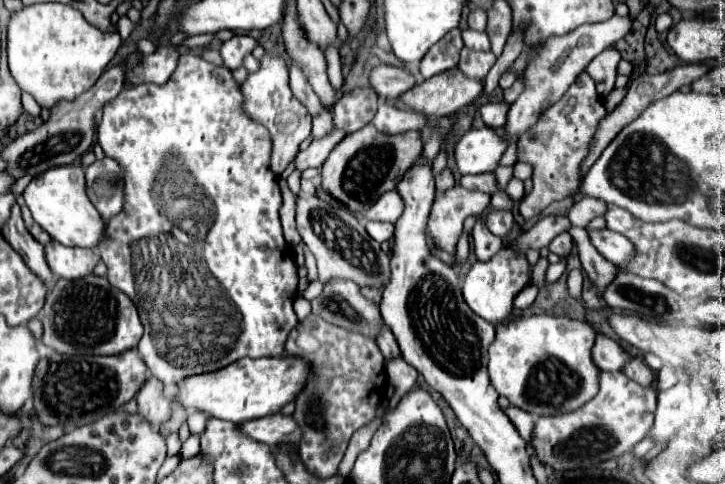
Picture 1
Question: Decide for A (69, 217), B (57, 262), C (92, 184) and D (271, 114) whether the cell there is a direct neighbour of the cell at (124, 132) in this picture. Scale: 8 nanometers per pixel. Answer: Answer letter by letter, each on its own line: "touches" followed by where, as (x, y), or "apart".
A: touches (103, 236)
B: touches (98, 253)
C: touches (123, 187)
D: touches (262, 125)

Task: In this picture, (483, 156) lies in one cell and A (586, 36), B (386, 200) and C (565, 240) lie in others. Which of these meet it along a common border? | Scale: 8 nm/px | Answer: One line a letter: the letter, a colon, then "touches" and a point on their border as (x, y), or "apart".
A: touches (503, 138)
B: apart
C: apart

